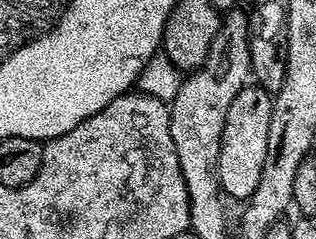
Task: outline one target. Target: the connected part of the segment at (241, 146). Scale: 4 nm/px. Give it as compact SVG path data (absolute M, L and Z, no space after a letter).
M256 83L245 85L232 100L223 126L217 169L220 188L226 198L234 197L240 203L248 202L255 187L259 187L259 175L263 175L263 162L267 160L267 134L271 128L272 106L271 94Z

